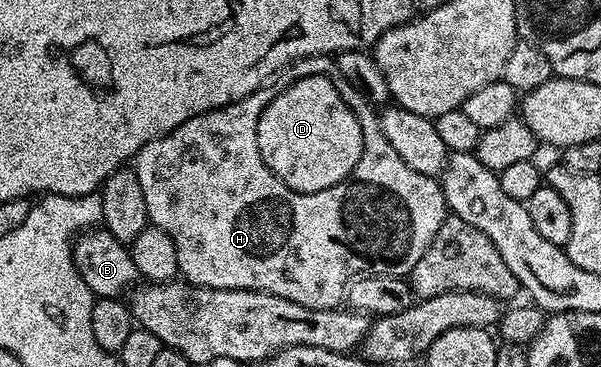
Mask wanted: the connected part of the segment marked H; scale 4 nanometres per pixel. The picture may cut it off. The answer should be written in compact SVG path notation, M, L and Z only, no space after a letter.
M310 55L307 59L296 59L292 64L292 71L295 71L293 74L298 77L326 75L354 111L355 117L359 119L360 129L363 130L363 155L357 161L355 168L338 184L332 185L331 188L321 189L319 192L294 192L266 167L257 145L257 122L260 121L261 114L264 113L265 107L268 106L272 98L271 92L266 92L266 89L256 90L248 97L236 99L233 103L215 111L205 111L203 115L197 115L184 121L184 125L176 125L176 129L172 129L167 135L161 135L148 141L134 156L132 170L140 181L140 189L144 193L144 205L148 205L150 223L164 229L164 233L168 233L168 237L172 237L172 245L176 245L176 261L181 278L185 282L196 287L263 291L269 295L284 297L288 301L296 301L296 305L308 305L308 309L328 309L339 306L345 300L347 287L359 275L409 276L416 261L420 261L420 257L424 257L428 245L432 245L432 237L436 237L436 229L440 229L440 225L446 219L448 208L439 180L424 173L416 173L416 169L408 169L408 165L404 165L404 161L400 161L396 149L392 149L388 137L384 137L384 129L380 129L379 112L376 110L375 104L369 103L364 97L364 93L360 93L344 78L344 73L340 73L337 62L331 56Z

